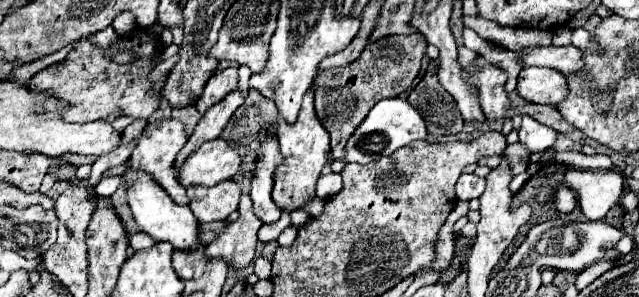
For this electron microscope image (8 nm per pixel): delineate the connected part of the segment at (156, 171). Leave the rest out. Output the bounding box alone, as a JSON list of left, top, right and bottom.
[130,117,188,205]

